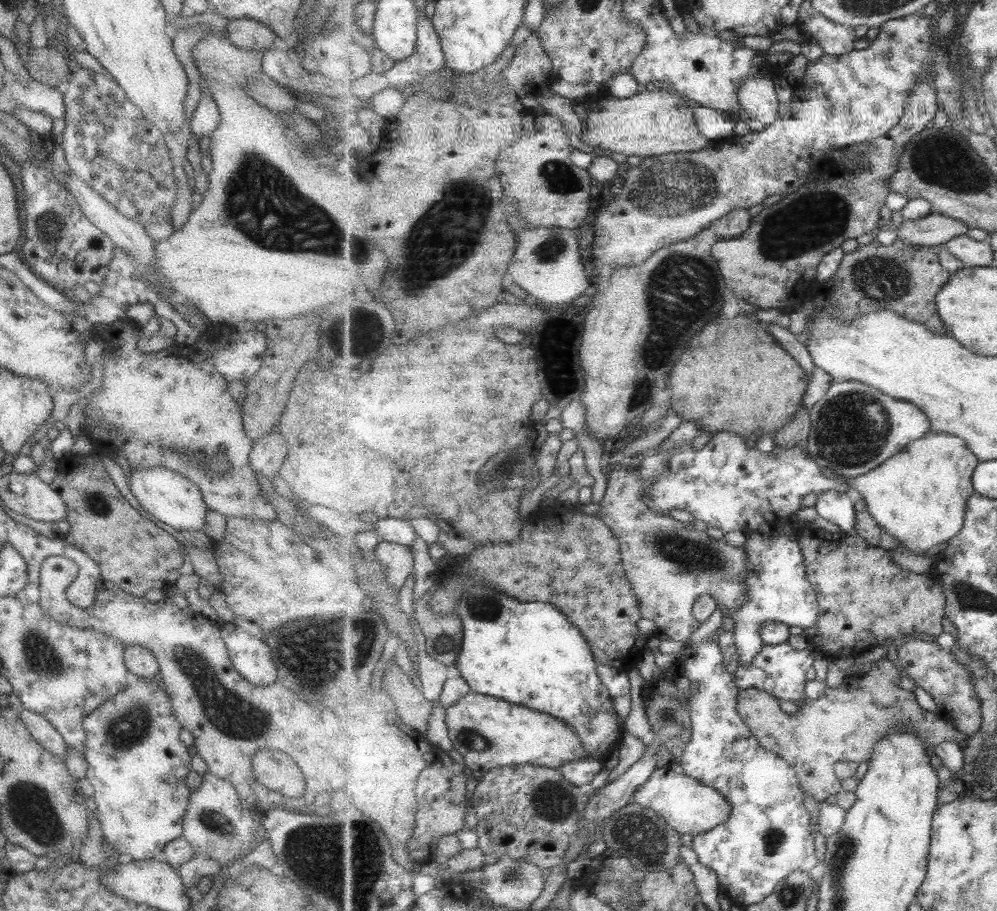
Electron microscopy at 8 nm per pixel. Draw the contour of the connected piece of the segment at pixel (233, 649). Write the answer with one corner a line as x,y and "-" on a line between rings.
223,623
220,635
231,664
243,679
258,687
275,682
277,670
269,655
269,645
263,639
250,636
232,623

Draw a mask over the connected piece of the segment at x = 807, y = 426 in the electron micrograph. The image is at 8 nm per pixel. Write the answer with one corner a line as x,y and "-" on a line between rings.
801,408
798,411
797,418
777,432
777,438
774,438
776,448
780,450
789,449
789,447
808,449
809,437
811,430
813,430
811,418
810,410

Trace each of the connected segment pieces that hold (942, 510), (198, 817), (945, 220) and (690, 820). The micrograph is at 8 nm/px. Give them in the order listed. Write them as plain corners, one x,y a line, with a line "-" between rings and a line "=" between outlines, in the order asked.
929,432
881,466
851,478
851,487
862,495
873,518
899,540
903,550
923,556
961,532
968,501
976,492
973,474
980,461
963,438
=
208,772
203,775
199,787
191,790
182,823
181,836
193,849
193,854
213,858
222,867
251,852
254,833
261,826
261,814
242,807
230,783
=
934,211
927,218
903,221
898,238
903,242
937,248
946,245
953,238
967,235
970,229
963,220
=
671,766
659,768
651,779
637,790
634,802
658,812
681,835
688,834
693,837
727,823
734,812
733,805
722,792
683,773
674,773

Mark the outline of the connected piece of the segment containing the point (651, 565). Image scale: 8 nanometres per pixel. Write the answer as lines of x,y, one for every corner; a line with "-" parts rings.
636,465
630,468
614,469
607,480
607,488
603,499
599,502
599,510
596,514
597,517
603,519
607,526
611,527
611,530
615,530
615,534
620,539
620,546
622,549
622,563
626,567
626,572
629,574
630,581
632,582
633,590
639,597
640,606
642,607
642,618
648,618
653,620
657,626
657,630
652,634
657,636
660,640
671,639
687,644
689,638
693,636
693,632
701,626
701,623
695,619
694,606
699,600
701,595
707,593
711,594
713,598
717,599
717,606
721,610
722,606
727,609
734,610
737,607
741,607
743,603
749,599
749,592
747,592
747,577
749,577
749,571
751,571
751,562
749,561
748,555
744,547
731,546
727,544
724,539
715,540
711,534
707,532
699,532
693,528
692,522
675,520
669,514
661,514
653,508
653,505
645,498
639,495
639,492
646,491
648,483
644,480
641,472
637,469

